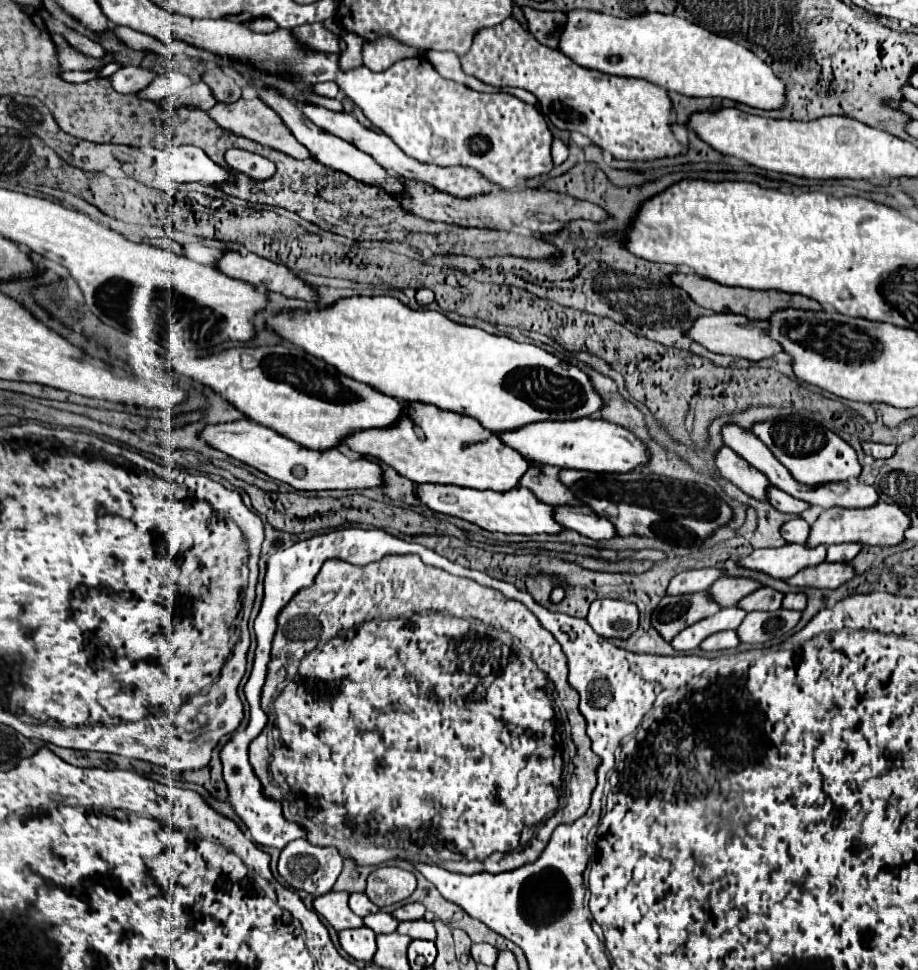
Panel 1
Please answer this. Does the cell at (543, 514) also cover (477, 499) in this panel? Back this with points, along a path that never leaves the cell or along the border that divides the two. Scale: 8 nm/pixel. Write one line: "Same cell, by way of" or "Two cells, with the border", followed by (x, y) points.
Same cell, by way of (529, 517), (493, 509)

